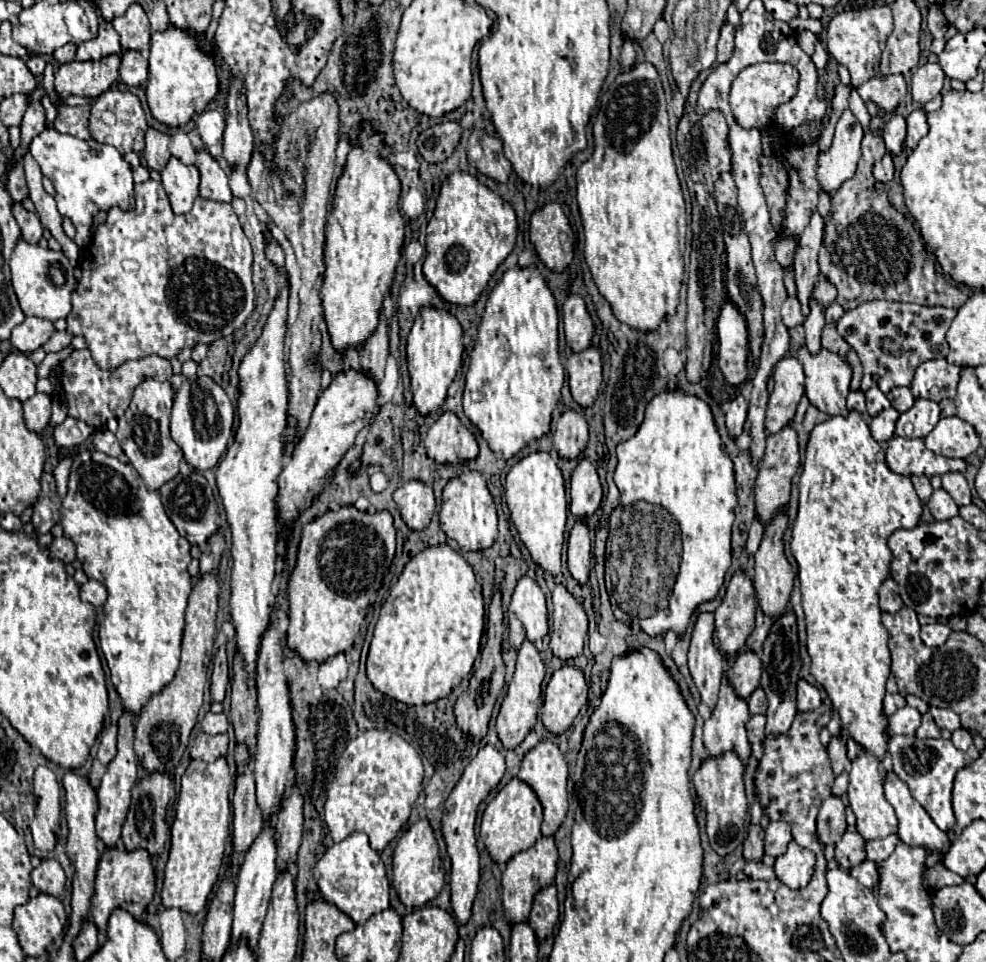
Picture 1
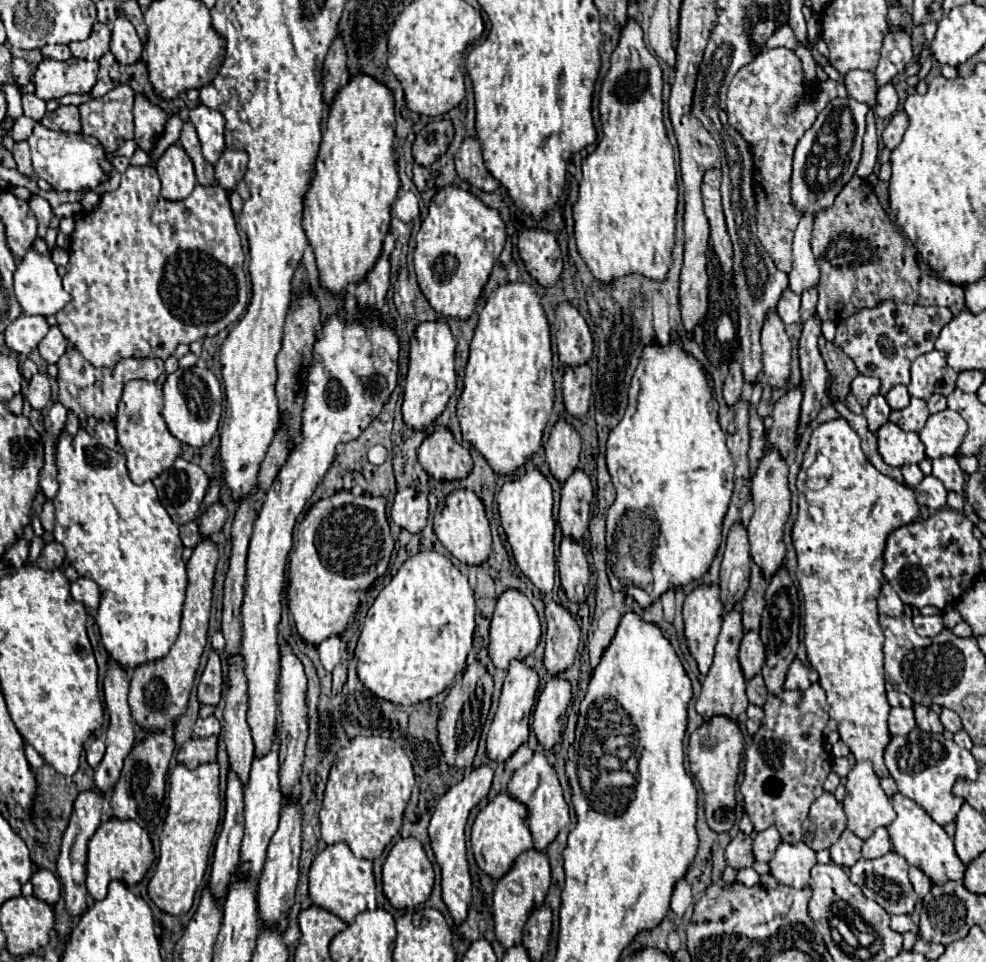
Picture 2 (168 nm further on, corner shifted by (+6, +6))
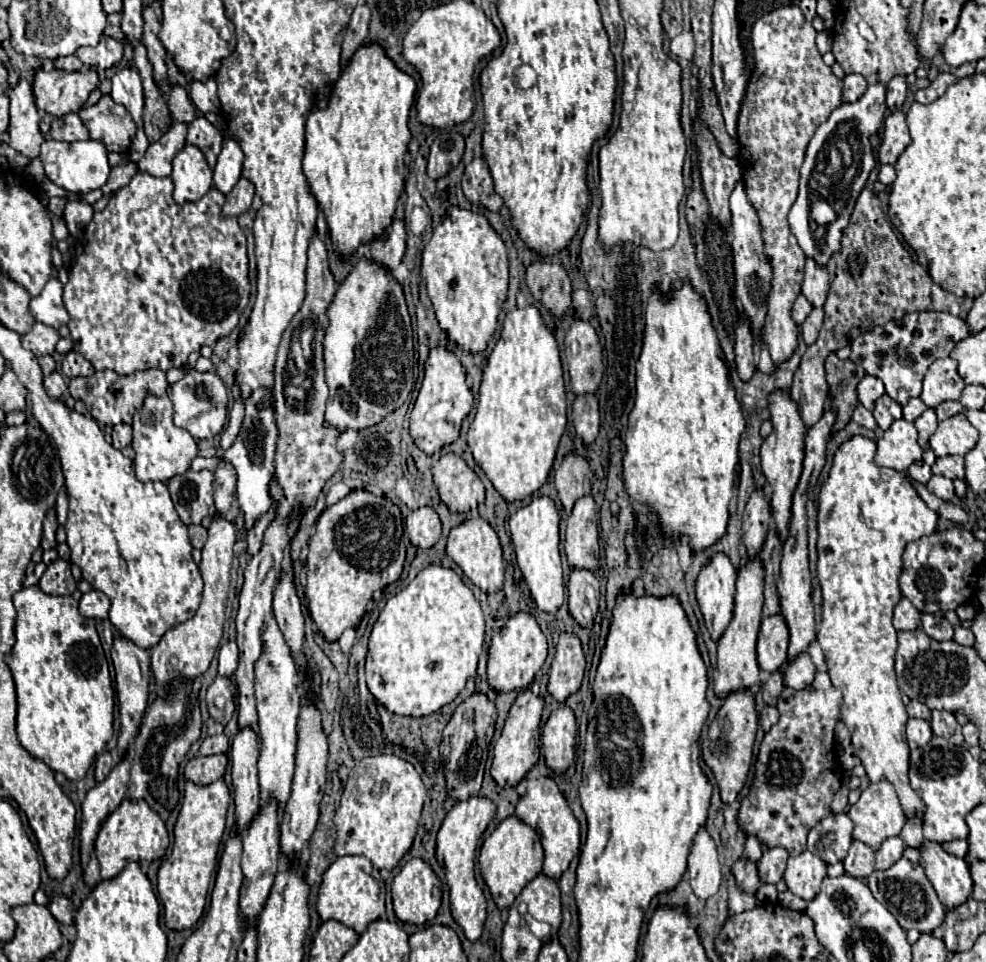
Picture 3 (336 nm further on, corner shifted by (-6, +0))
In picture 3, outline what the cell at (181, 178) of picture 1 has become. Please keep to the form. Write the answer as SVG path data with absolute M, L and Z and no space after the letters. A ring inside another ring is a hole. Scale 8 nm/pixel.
M186 145L172 161L172 181L174 181L174 201L188 203L198 201L212 187L212 171L194 145Z

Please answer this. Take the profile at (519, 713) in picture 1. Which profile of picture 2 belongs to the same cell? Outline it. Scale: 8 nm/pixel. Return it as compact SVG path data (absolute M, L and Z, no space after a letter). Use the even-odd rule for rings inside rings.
M510 661L508 667L508 677L502 687L502 695L498 701L498 709L494 715L494 721L490 725L488 737L486 737L486 755L492 761L506 761L522 743L528 741L528 727L530 727L530 713L536 701L536 691L538 691L538 675L534 669L528 669L524 661Z

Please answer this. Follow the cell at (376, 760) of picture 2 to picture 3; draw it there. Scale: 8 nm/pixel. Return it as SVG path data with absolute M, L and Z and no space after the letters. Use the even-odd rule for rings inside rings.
M376 755L376 757L366 757L356 763L356 767L348 775L348 783L342 793L342 803L340 809L336 811L334 825L338 831L336 837L336 855L364 855L372 861L376 869L394 869L398 861L404 857L404 853L412 847L412 841L416 837L422 805L426 797L426 787L414 769L412 763L406 759L400 759L396 755Z

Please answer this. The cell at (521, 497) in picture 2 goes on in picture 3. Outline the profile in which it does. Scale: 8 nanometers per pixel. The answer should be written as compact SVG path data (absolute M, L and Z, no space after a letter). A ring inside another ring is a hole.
M536 495L532 497L532 501L528 505L522 505L516 509L514 515L510 515L510 533L512 533L512 543L514 543L514 551L516 551L516 559L518 565L522 569L522 575L530 587L532 599L538 605L538 609L546 611L546 613L556 613L560 609L560 605L564 603L564 579L562 579L562 561L560 561L560 513L556 503L548 497L548 495Z

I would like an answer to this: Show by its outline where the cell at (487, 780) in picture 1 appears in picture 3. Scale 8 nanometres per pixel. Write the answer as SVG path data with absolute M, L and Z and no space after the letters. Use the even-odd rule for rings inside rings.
M474 795L468 801L460 801L444 817L442 827L438 831L438 841L436 841L436 857L440 863L444 863L444 871L446 871L444 875L446 875L448 887L450 887L452 917L462 927L464 935L472 943L480 937L484 921L486 921L486 899L474 879L474 855L476 855L478 839L490 825L494 813L496 813L496 805L488 797Z

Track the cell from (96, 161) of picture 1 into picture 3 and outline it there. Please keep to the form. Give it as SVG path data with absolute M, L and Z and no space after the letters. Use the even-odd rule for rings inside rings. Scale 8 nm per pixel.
M46 139L42 143L42 153L40 159L44 163L44 171L46 177L72 193L90 193L94 189L100 189L108 177L110 177L110 165L108 165L108 151L104 147L104 143L100 141L74 141L74 143L64 143L64 141L54 141L54 139Z

